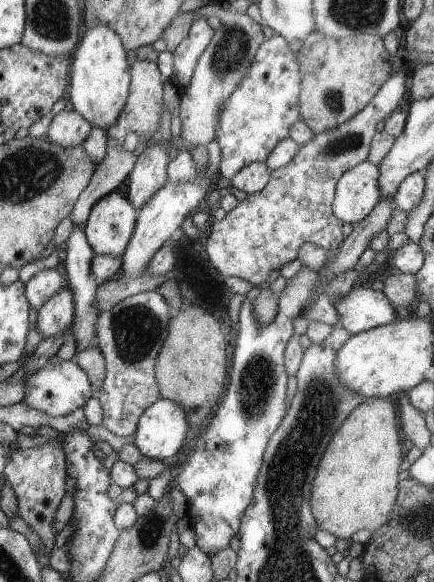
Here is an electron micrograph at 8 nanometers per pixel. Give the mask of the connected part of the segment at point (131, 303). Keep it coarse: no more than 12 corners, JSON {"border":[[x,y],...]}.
{"border":[[151,290],[95,319],[101,426],[133,436],[160,398],[172,311]]}

